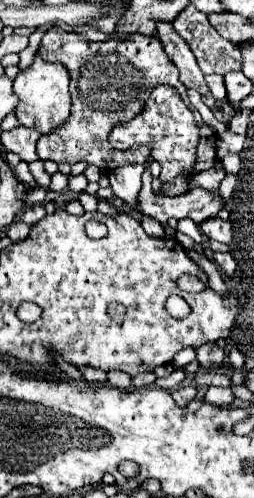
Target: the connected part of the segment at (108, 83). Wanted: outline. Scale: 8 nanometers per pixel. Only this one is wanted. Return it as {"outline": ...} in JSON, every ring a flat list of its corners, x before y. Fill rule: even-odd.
{"outline":[[50,29,44,35,38,53,46,57,46,61,58,61,68,69,72,93,72,111,70,117,66,119,66,125,60,125,56,127,54,133,46,133,38,139,38,157,42,161,70,165,86,161,88,165,96,165,102,173,110,173,118,167,132,165,132,155,128,155,126,151,116,151,108,143,108,135,116,125,122,125,136,117,144,109,150,91,156,85,164,83,174,87,183,102,196,113,196,123,200,127,200,145,194,169,202,173,214,167,216,163,214,131,208,125,204,125,200,113,191,106,187,96,188,89,178,81,176,67,172,65,172,61,168,61,168,55,164,53,164,47,160,45,160,41,156,41,156,37,132,35,124,41,108,39,104,43,90,43,78,33]]}

